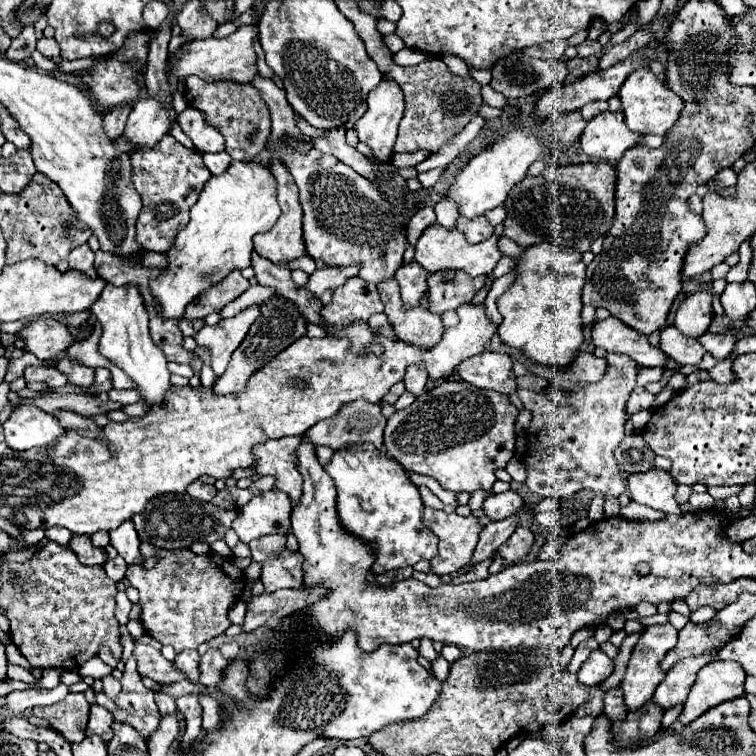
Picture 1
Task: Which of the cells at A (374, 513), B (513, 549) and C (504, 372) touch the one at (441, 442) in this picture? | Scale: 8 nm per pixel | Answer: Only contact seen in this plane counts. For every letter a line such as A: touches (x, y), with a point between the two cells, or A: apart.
A: touches (394, 460)
B: apart
C: touches (485, 387)

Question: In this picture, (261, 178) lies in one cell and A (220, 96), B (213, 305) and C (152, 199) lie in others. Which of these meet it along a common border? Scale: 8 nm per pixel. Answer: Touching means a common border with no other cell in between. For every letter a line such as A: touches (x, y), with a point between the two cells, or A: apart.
A: touches (243, 161)
B: touches (207, 289)
C: touches (189, 213)

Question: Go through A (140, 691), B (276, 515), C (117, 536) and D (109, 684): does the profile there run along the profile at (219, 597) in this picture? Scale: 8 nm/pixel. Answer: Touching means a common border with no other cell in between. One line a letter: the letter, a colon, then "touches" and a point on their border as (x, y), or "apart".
A: apart
B: apart
C: touches (140, 554)
D: apart

